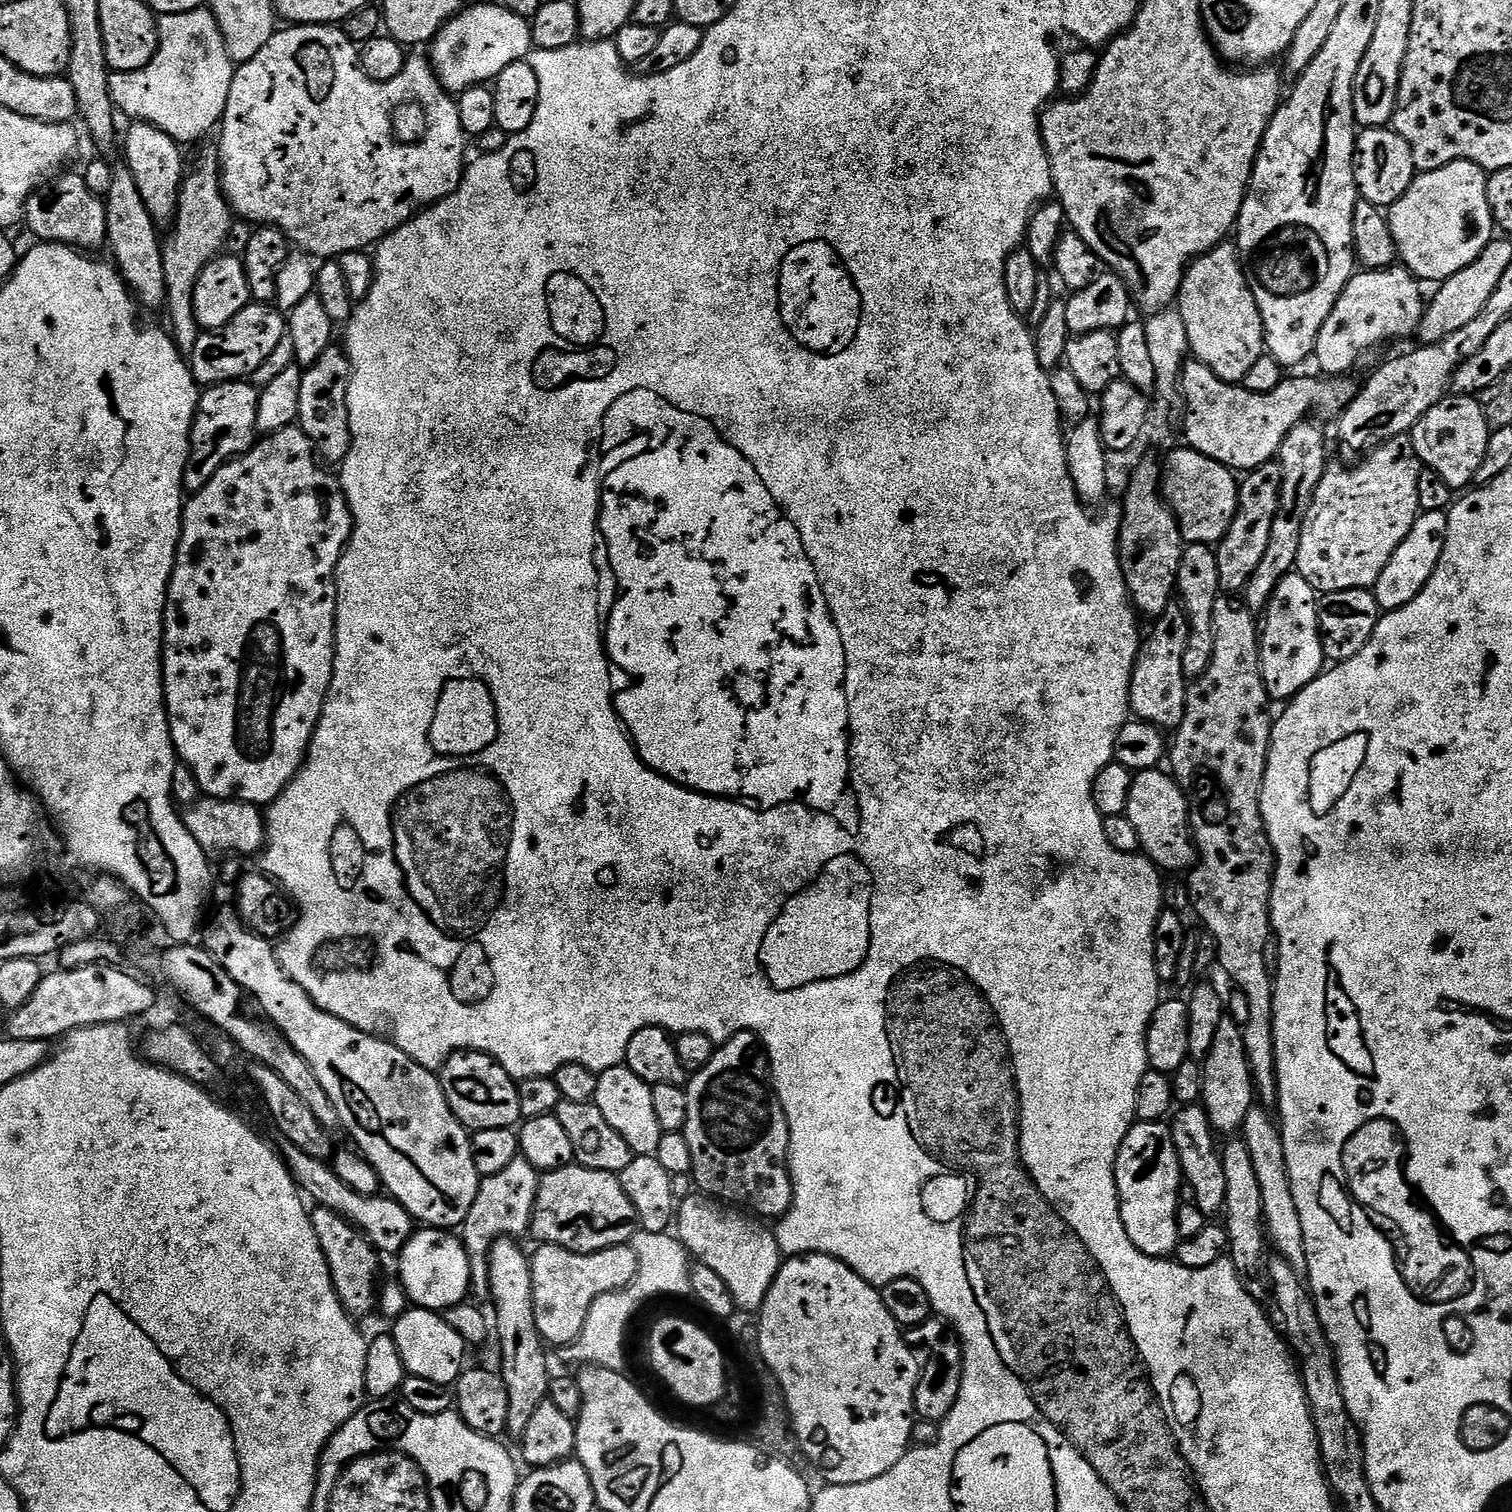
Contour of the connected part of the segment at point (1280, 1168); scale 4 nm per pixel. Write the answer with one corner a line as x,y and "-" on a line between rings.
1253,1106
1247,1112
1241,1128
1242,1139
1250,1150
1254,1163
1254,1172
1262,1191
1265,1231
1269,1243
1275,1253
1283,1257
1286,1263
1299,1275
1305,1275
1308,1270
1306,1262
1305,1238
1302,1222
1298,1217
1298,1208
1294,1201
1293,1190
1290,1188
1289,1172
1286,1170
1284,1143
1281,1140
1279,1125
1267,1113
1265,1107

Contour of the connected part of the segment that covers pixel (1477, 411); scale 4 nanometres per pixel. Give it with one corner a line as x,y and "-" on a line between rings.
1448,394
1422,414
1410,435
1421,465
1433,471
1448,488
1458,490
1467,489
1475,481
1478,466
1482,466
1482,458
1486,458
1490,429
1476,396

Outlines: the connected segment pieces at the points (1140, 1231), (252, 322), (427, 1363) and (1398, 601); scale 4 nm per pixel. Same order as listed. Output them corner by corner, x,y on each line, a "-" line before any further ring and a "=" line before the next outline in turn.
1167,1123
1132,1125
1132,1129
1122,1138
1122,1146
1116,1155
1116,1189
1120,1199
1122,1226
1126,1226
1126,1234
1142,1254
1157,1258
1168,1258
1176,1251
1181,1238
1178,1234
1176,1211
1181,1206
1182,1173
1178,1162
1178,1150
1174,1150
1174,1138
1171,1127
=
259,302
248,304
241,312
234,314
234,318
230,318
230,322
226,322
226,326
222,326
217,332
201,331
190,357
192,377
200,386
251,378
254,370
258,370
258,366
266,362
267,356
278,346
278,342
282,342
285,335
285,313
272,304
=
409,1307
401,1316
395,1317
390,1334
394,1342
398,1342
398,1354
402,1354
402,1362
410,1376
427,1378
430,1382
438,1382
449,1386
455,1385
466,1371
464,1355
470,1352
465,1344
464,1336
450,1326
439,1312
431,1312
429,1308
=
1423,512
1416,517
1414,526
1410,526
1410,534
1402,538
1402,546
1390,554
1390,562
1386,562
1386,570
1378,574
1375,586
1376,601
1381,613
1393,612
1418,598
1422,586
1430,582
1430,574
1438,566
1438,558
1442,558
1442,550
1446,546
1446,530
1448,529
1448,512

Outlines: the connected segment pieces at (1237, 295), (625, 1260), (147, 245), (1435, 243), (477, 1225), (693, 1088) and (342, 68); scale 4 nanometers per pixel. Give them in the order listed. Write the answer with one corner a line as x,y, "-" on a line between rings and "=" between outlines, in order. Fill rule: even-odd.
1221,242
1188,265
1180,287
1178,311
1186,326
1191,355
1210,366
1227,384
1239,385
1250,374
1254,362
1266,354
1262,314
1248,289
1235,243
=
631,1243
587,1254
571,1252
553,1244
540,1244
537,1249
530,1256
534,1278
534,1322
540,1331
540,1339
548,1346
575,1344
586,1323
586,1314
590,1313
590,1306
594,1306
602,1294
627,1288
638,1270
638,1258
=
126,166
115,169
114,183
110,186
107,196
103,197
103,202
108,231
107,247
112,248
111,259
116,269
120,271
120,276
141,309
163,309
168,291
162,236
156,233
158,222
150,214
150,210
146,210
146,202
142,202
142,194
138,194
138,182
134,182
134,174
=
1455,160
1433,172
1422,172
1387,209
1399,263
1417,280
1448,280
1470,266
1494,238
1494,221
1488,201
1489,173
1469,160
=
518,1155
510,1166
499,1174
490,1174
481,1179
478,1186
478,1194
474,1198
474,1206
470,1206
470,1214
466,1214
462,1225
462,1239
464,1249
470,1258
470,1278
472,1279
471,1295
477,1301
489,1299
488,1283
490,1282
490,1270
488,1269
488,1255
494,1242
498,1242
503,1236
520,1238
531,1229
532,1211
538,1198
538,1186
541,1173
525,1156
=
739,1032
738,1035
731,1036
717,1047
714,1058
710,1058
710,1062
706,1062
702,1070
691,1073
686,1091
688,1117
683,1133
686,1146
690,1146
690,1175
695,1187
703,1195
725,1205
735,1206
749,1213
757,1212
752,1213
757,1217
785,1216
792,1205
792,1176
788,1172
790,1130
784,1108
772,1086
770,1065
760,1037
755,1032
=
302,24
288,26
285,29
285,32
276,30
254,58
241,63
230,82
230,98
226,98
224,119
218,125
218,163
224,197
239,219
241,216
244,220
253,220
253,225
271,226
282,230
299,251
306,252
313,258
339,258
347,252
371,249
384,237
401,228
407,220
411,220
417,212
449,196
464,179
466,137
462,130
462,122
458,118
456,100
441,86
427,55
409,55
398,78
390,78
390,82
374,82
362,70
357,45
353,44
350,38
346,38
346,34
339,27
327,24

